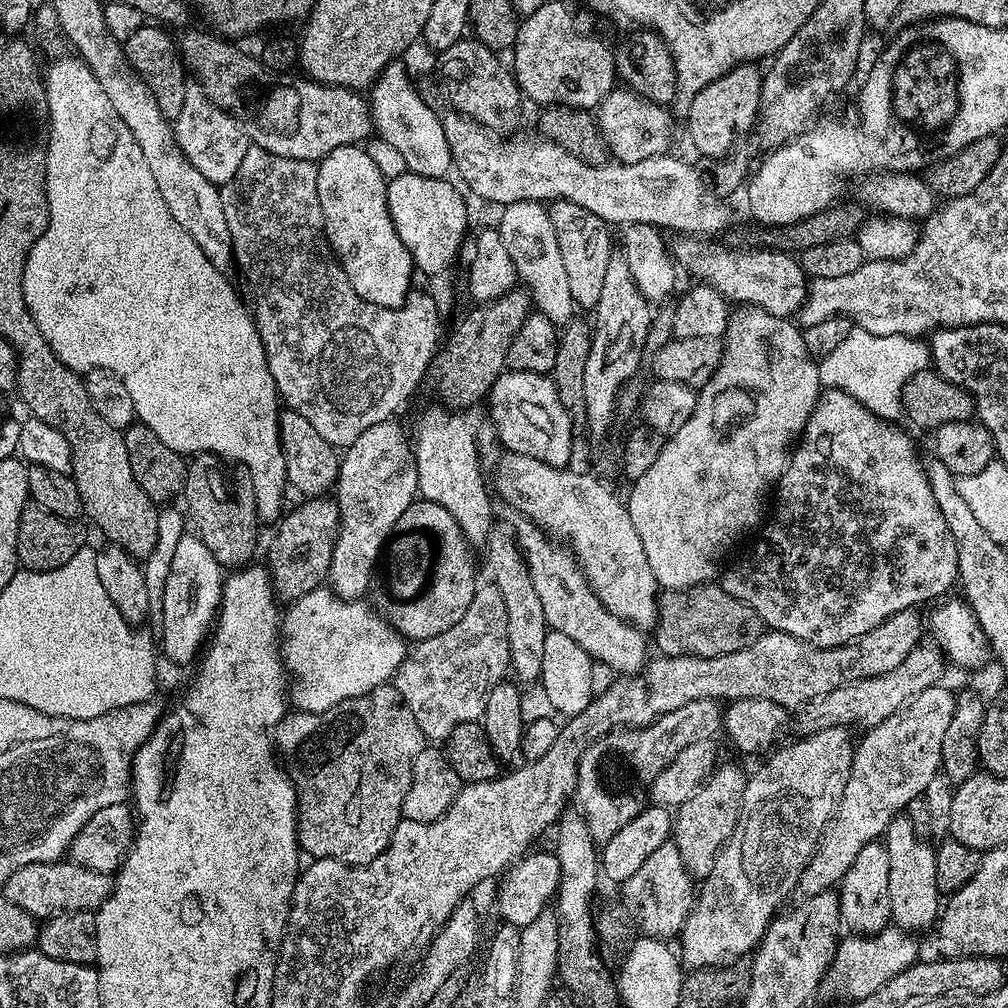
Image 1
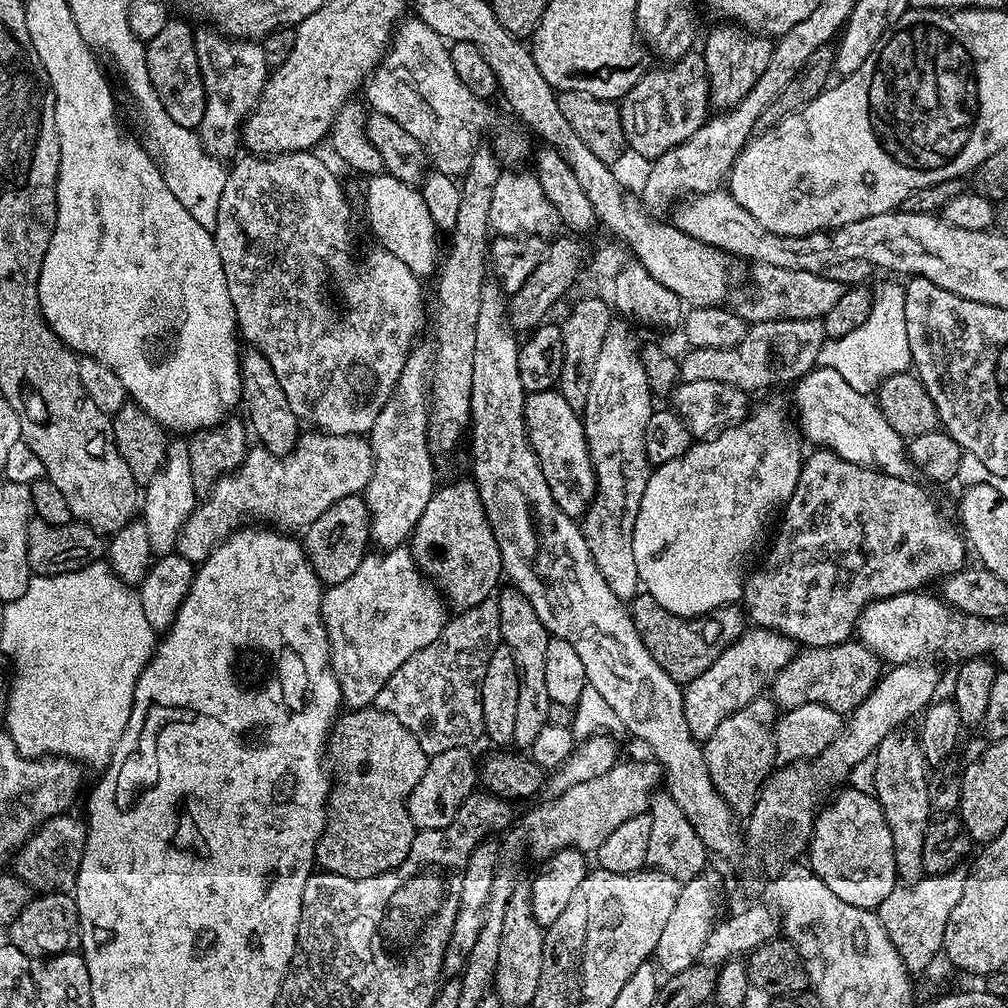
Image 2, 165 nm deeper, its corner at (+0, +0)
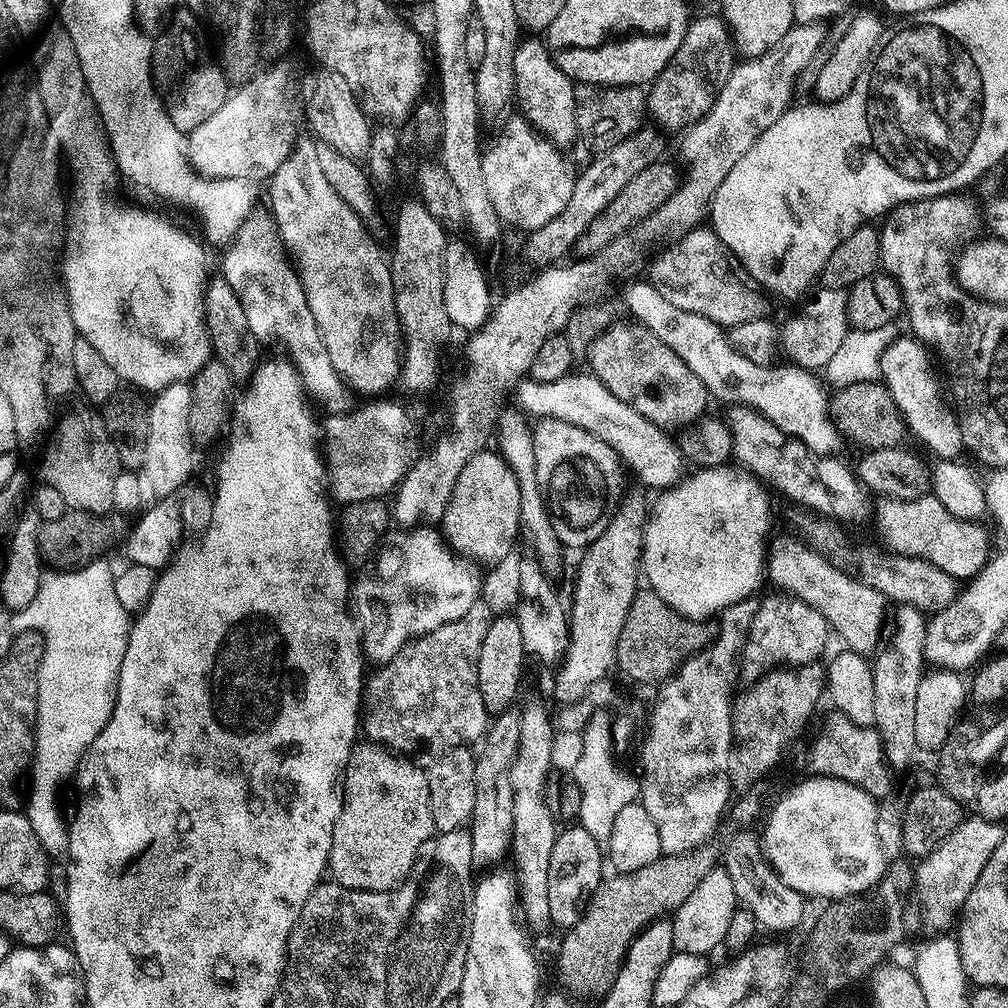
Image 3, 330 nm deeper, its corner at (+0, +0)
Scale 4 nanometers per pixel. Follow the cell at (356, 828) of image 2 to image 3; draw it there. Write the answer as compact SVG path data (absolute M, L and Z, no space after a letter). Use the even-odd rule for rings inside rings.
M366 742L353 747L344 771L344 807L334 822L334 838L328 859L327 871L335 883L359 892L390 892L408 879L416 865L420 847L436 832L434 814L430 810L428 773L424 770L419 772L412 763L411 759L401 758Z

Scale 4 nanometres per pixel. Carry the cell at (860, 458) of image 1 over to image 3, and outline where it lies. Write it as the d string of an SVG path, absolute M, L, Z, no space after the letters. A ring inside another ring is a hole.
M933 494L919 496L917 500L885 500L875 505L874 514L887 544L901 555L928 560L938 570L946 570L958 582L967 582L977 576L990 559L988 532L976 520L960 520L950 514Z

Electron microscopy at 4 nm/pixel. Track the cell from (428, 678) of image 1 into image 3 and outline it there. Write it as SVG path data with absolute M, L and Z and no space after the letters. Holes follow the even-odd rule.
M478 599L462 618L415 636L394 658L379 665L377 672L367 677L362 693L363 735L365 732L373 745L404 758L415 757L415 752L443 754L452 748L475 745L475 740L477 743L485 735L490 723L490 713L482 702L482 690L478 690L478 654L482 654L482 638L486 638L492 619L490 606Z

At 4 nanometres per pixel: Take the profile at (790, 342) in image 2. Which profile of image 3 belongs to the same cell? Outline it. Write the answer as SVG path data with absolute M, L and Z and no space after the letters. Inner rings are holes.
M823 286L811 293L812 300L805 299L799 305L800 313L785 322L778 340L788 351L788 356L797 368L824 370L830 358L837 353L838 346L850 331L848 323L848 293L845 290L830 290ZM817 291L817 292L816 292ZM816 292L816 293L815 293ZM813 295L813 296L812 296ZM808 300L808 301L807 301ZM805 303L805 304L804 304ZM804 304L804 305L803 305Z

